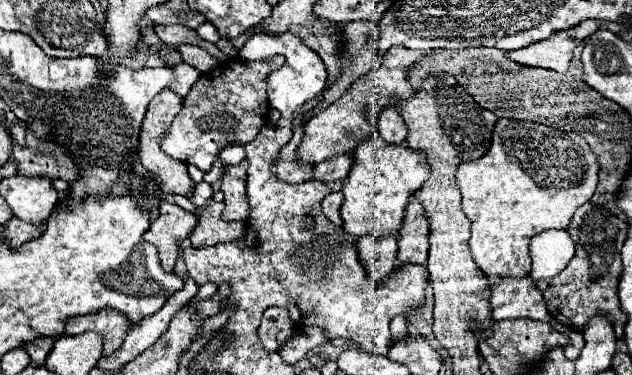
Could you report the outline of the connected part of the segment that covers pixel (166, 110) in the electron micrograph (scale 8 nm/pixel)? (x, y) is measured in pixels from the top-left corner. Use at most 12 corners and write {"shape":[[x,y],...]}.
{"shape":[[159,92],[145,114],[139,160],[161,192],[187,194],[187,166],[161,150],[183,98]]}

